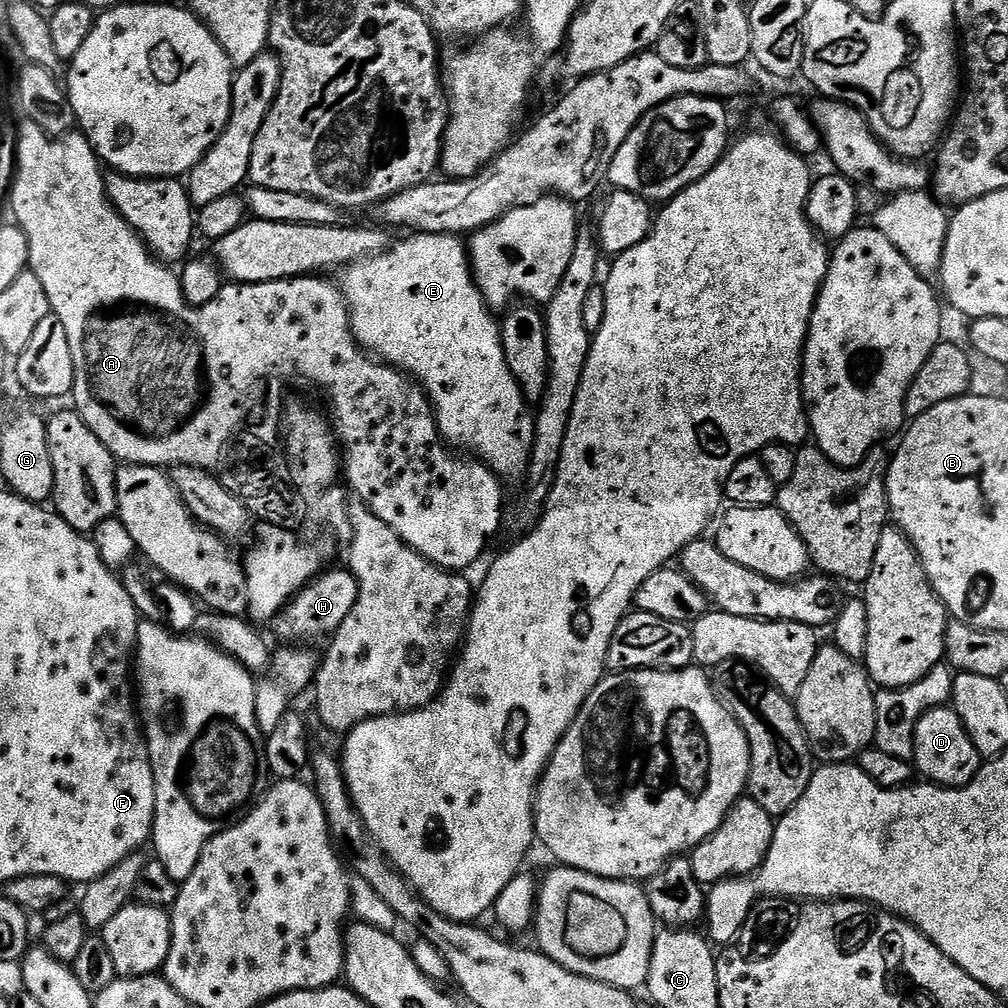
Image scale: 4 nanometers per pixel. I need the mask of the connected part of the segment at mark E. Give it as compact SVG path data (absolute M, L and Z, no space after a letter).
M418 232L405 236L408 237L398 241L397 244L395 241L387 252L347 265L339 273L341 276L340 280L338 279L338 284L348 301L348 317L352 320L352 333L356 336L356 342L361 348L379 357L381 361L391 364L393 368L398 368L401 372L407 372L423 388L424 395L432 401L432 410L436 413L436 425L440 427L441 437L453 449L463 450L465 453L483 460L501 478L523 477L528 471L528 459L532 453L532 443L534 442L534 430L536 429L534 416L530 411L529 401L524 399L514 374L510 374L510 370L506 366L506 354L502 350L500 325L497 317L492 317L493 309L485 302L484 296L478 290L476 280L472 276L469 249L466 247L465 241L463 244L463 239L460 236L447 236L445 232L442 234Z

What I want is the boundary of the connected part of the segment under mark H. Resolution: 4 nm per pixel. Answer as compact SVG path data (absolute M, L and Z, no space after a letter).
M340 566L333 572L321 571L316 579L312 580L291 600L285 604L283 610L270 621L270 628L284 646L308 646L311 640L320 640L331 637L346 622L346 614L354 610L354 602L358 598L356 579L347 567Z

